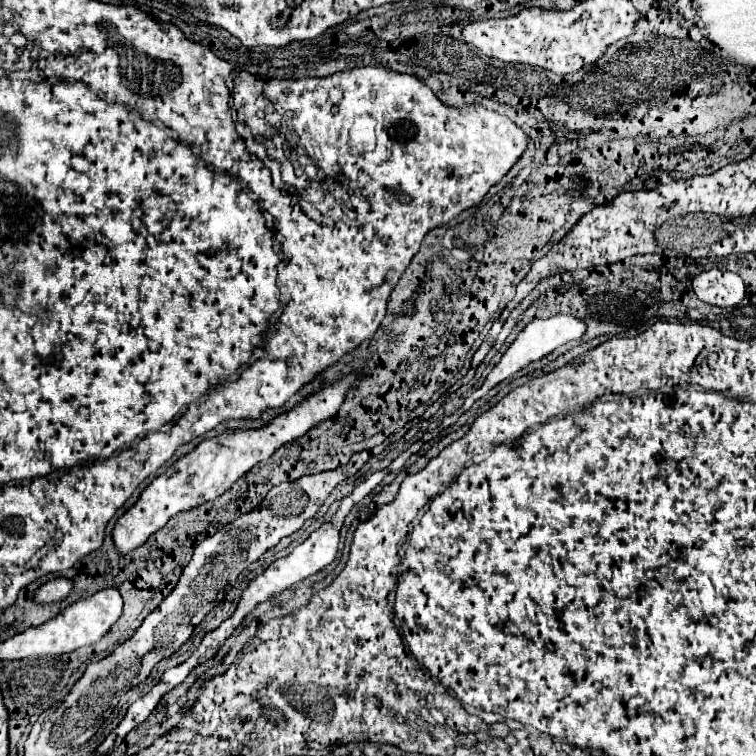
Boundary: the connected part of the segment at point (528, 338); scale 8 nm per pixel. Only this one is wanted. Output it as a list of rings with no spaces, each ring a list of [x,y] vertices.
[[[556,315],[556,317],[550,317],[550,319],[534,319],[534,321],[530,321],[530,323],[528,323],[520,333],[518,333],[518,337],[510,343],[510,347],[508,347],[508,349],[506,349],[506,353],[502,355],[500,363],[498,363],[498,365],[488,373],[488,377],[486,377],[484,385],[482,385],[478,391],[474,391],[474,393],[464,401],[464,405],[462,405],[462,407],[460,407],[460,409],[458,409],[454,414],[445,417],[443,424],[438,428],[441,428],[442,431],[444,427],[449,427],[454,424],[463,413],[472,407],[472,403],[474,403],[476,399],[484,397],[484,395],[486,395],[494,385],[498,385],[500,381],[504,381],[504,379],[512,377],[514,373],[518,373],[518,371],[520,371],[520,369],[524,369],[526,365],[530,365],[530,363],[534,363],[534,361],[544,359],[544,357],[546,357],[546,355],[550,355],[556,347],[564,345],[564,343],[568,343],[568,341],[580,339],[580,337],[584,335],[584,331],[586,331],[584,321],[582,321],[582,319],[578,319],[578,317],[572,317],[572,315]]]

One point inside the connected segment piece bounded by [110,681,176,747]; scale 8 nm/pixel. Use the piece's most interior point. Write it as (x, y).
(139, 710)

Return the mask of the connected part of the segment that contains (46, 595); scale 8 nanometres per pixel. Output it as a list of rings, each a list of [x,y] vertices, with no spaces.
[[[52,579],[52,581],[44,583],[42,587],[38,587],[36,601],[38,603],[62,601],[70,591],[72,591],[72,581],[68,581],[68,579]]]

